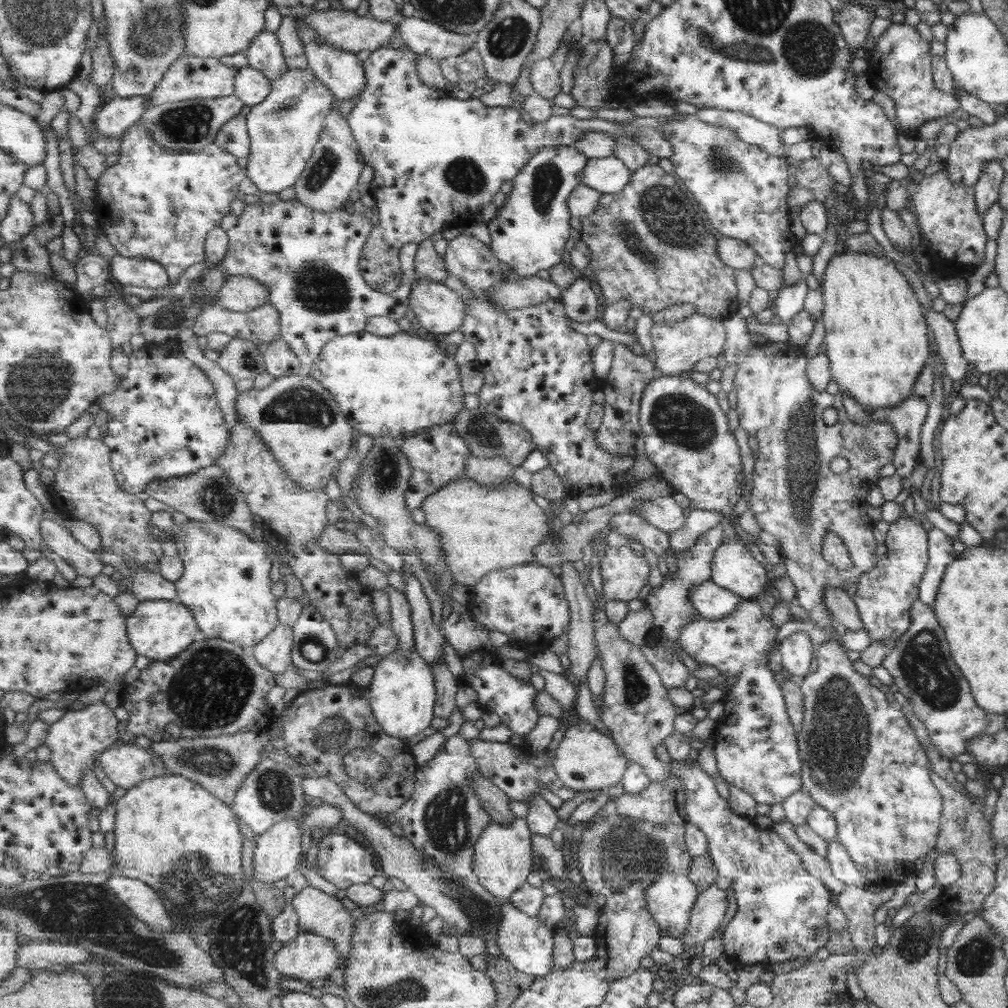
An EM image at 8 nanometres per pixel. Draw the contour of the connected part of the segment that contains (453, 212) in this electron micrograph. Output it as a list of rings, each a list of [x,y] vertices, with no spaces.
[[[385,46],[371,52],[364,60],[367,88],[359,96],[348,119],[366,164],[375,171],[369,191],[379,213],[372,224],[371,236],[360,260],[360,270],[377,292],[393,294],[401,286],[404,276],[400,253],[405,244],[420,244],[439,231],[459,231],[469,222],[481,218],[483,206],[493,202],[493,198],[502,192],[501,187],[505,182],[515,181],[542,147],[572,146],[590,131],[625,136],[631,140],[631,144],[636,145],[634,137],[640,132],[637,126],[619,126],[617,122],[599,119],[579,120],[570,115],[553,116],[545,124],[533,123],[531,126],[521,116],[522,110],[515,110],[511,106],[491,108],[485,106],[479,97],[460,95],[451,88],[445,91],[429,88],[421,82],[415,61],[417,52],[413,52],[409,46],[401,50]]]

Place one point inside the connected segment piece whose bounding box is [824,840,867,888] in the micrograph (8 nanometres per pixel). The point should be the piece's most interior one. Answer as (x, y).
(841, 867)

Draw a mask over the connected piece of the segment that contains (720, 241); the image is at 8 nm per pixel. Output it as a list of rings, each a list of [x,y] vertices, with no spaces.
[[[722,235],[717,238],[715,252],[717,258],[732,270],[750,271],[759,258],[754,250],[741,240]]]

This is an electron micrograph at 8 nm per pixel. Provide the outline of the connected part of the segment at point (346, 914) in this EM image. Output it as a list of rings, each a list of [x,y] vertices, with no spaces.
[[[310,885],[293,898],[292,904],[294,912],[299,915],[299,924],[304,932],[321,934],[337,944],[337,952],[341,954],[341,966],[337,967],[337,970],[341,970],[343,973],[341,974],[342,979],[334,984],[345,986],[345,968],[347,968],[347,960],[351,954],[351,940],[353,940],[356,918],[351,916],[350,910],[343,904],[343,899],[339,896],[326,894],[323,890],[318,890]]]

